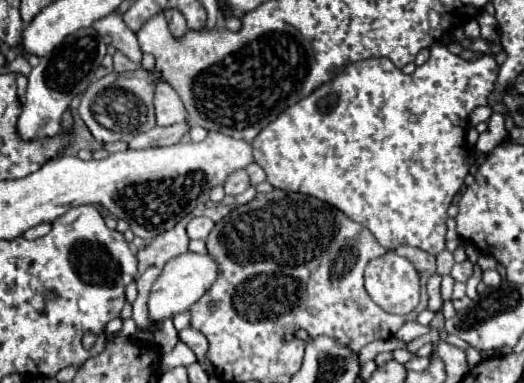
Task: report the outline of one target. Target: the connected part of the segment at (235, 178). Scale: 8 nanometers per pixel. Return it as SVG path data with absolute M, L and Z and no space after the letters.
M241 169L241 171L235 171L235 173L227 179L227 183L225 183L225 193L227 193L227 195L239 195L239 193L243 193L249 185L251 185L251 183L249 183L249 175Z

